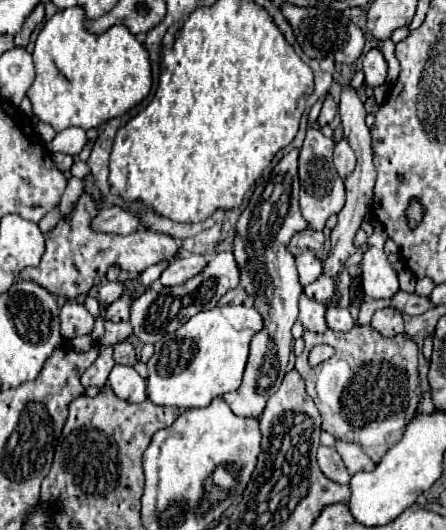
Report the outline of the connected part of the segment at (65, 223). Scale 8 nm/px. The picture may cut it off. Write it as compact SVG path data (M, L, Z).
M82 193L74 203L74 209L58 221L58 225L48 231L44 257L38 267L26 267L18 273L22 281L34 281L36 285L48 289L48 293L62 299L76 299L78 295L88 295L92 287L100 285L110 267L118 267L128 273L142 273L146 267L156 265L162 259L172 259L180 247L164 233L150 229L138 229L130 235L96 233L92 229L92 219L98 213L98 203L90 193Z

